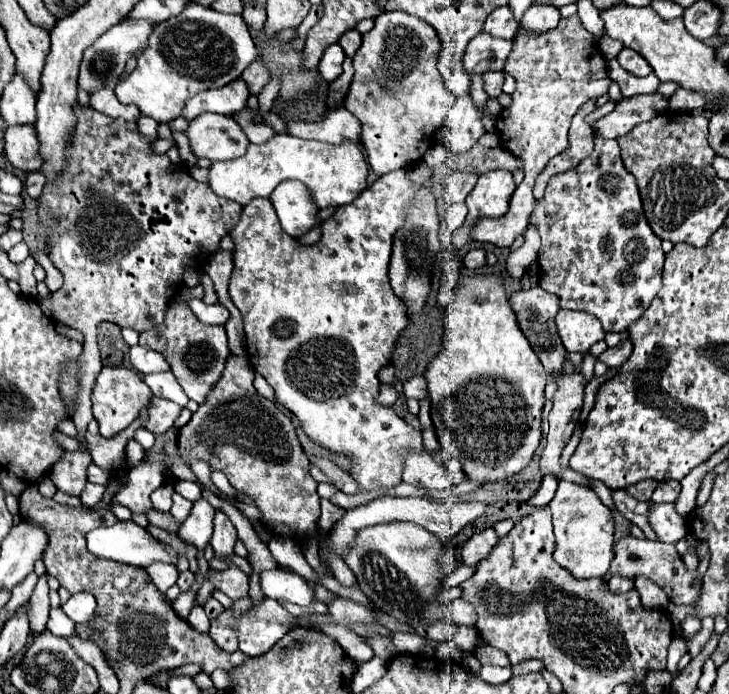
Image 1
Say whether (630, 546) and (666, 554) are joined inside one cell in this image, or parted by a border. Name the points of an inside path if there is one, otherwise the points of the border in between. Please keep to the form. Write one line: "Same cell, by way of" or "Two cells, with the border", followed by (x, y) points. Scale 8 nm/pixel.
Same cell, by way of (648, 552)

